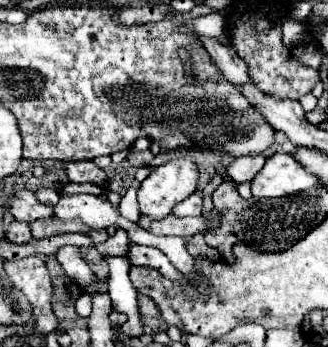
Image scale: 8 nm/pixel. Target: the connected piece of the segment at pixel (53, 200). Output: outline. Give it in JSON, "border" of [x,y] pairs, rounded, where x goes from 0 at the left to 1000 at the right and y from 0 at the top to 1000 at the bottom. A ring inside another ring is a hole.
{"border":[[[125,539],[125,545],[113,545],[107,568],[131,591],[174,591],[174,579],[180,579],[180,556],[162,539]]]}

